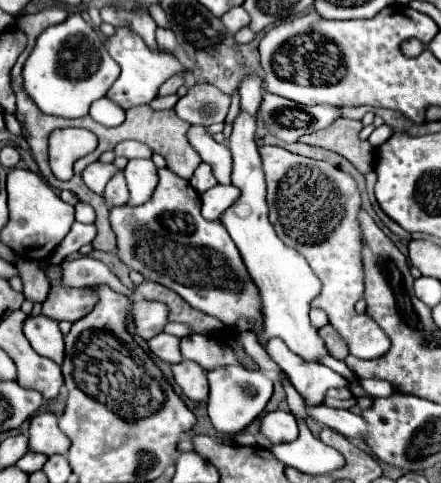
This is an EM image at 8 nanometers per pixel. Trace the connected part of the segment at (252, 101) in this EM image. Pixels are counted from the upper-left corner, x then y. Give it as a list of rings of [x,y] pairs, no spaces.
[[[258,74],[246,76],[246,78],[240,82],[240,88],[238,88],[238,90],[240,90],[240,96],[242,96],[240,108],[246,110],[248,114],[256,116],[258,106],[260,106],[260,102],[262,102],[262,94],[264,94],[264,90],[262,90],[262,78],[260,78]]]

